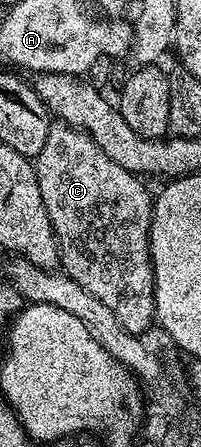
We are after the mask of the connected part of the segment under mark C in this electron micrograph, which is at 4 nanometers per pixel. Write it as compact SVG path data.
M64 123L50 124L47 143L43 143L43 151L35 159L35 168L39 191L61 248L60 266L65 275L79 283L83 291L95 295L127 331L145 335L149 328L154 328L157 319L156 281L149 242L155 197L152 192L149 194L145 186L148 184L138 174L119 167L119 163L95 143L92 135Z

